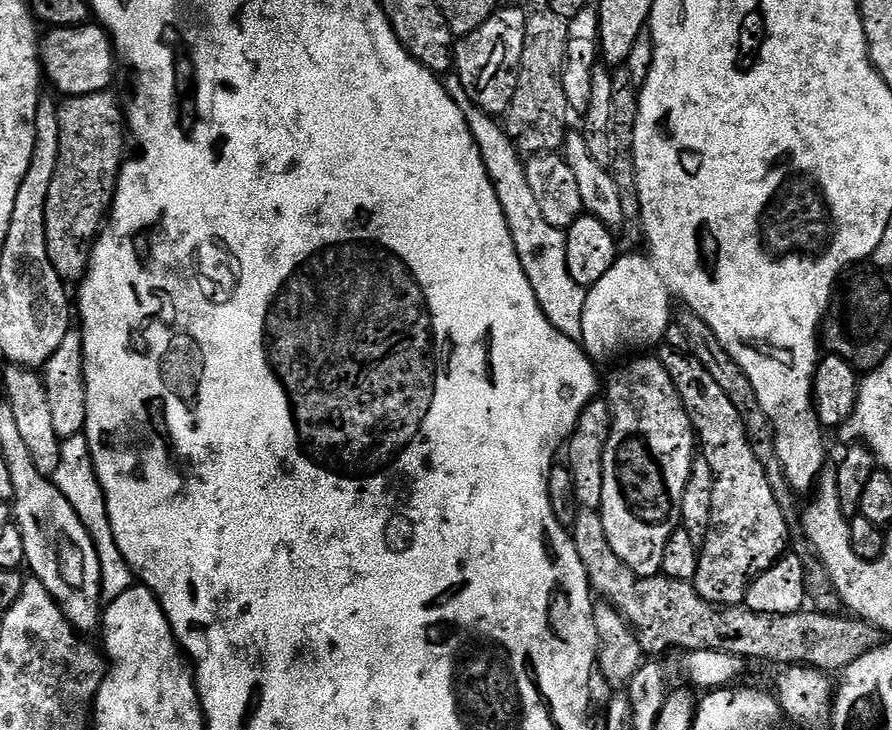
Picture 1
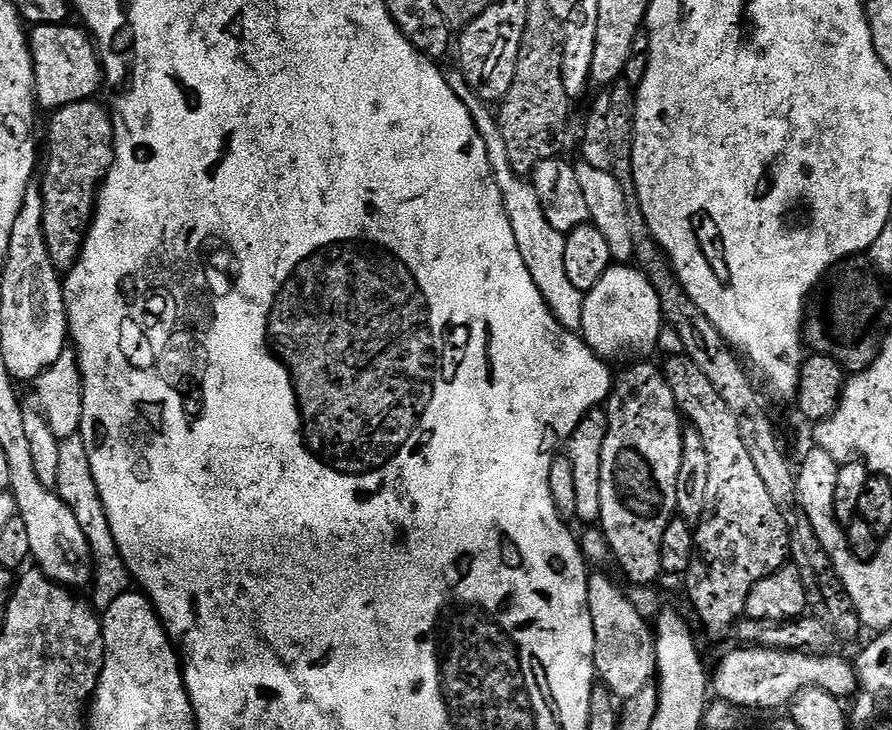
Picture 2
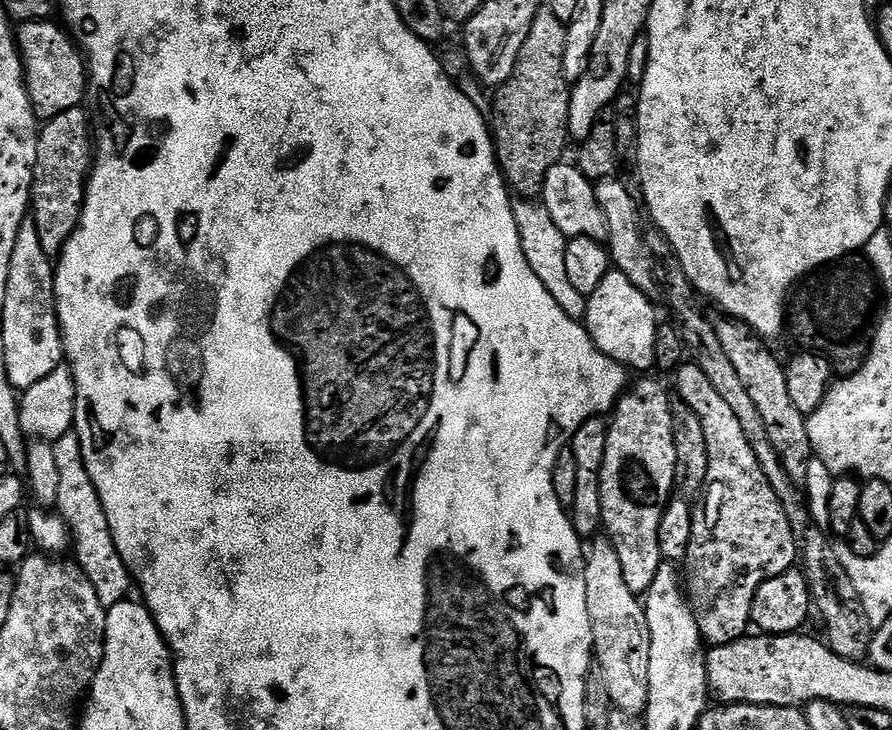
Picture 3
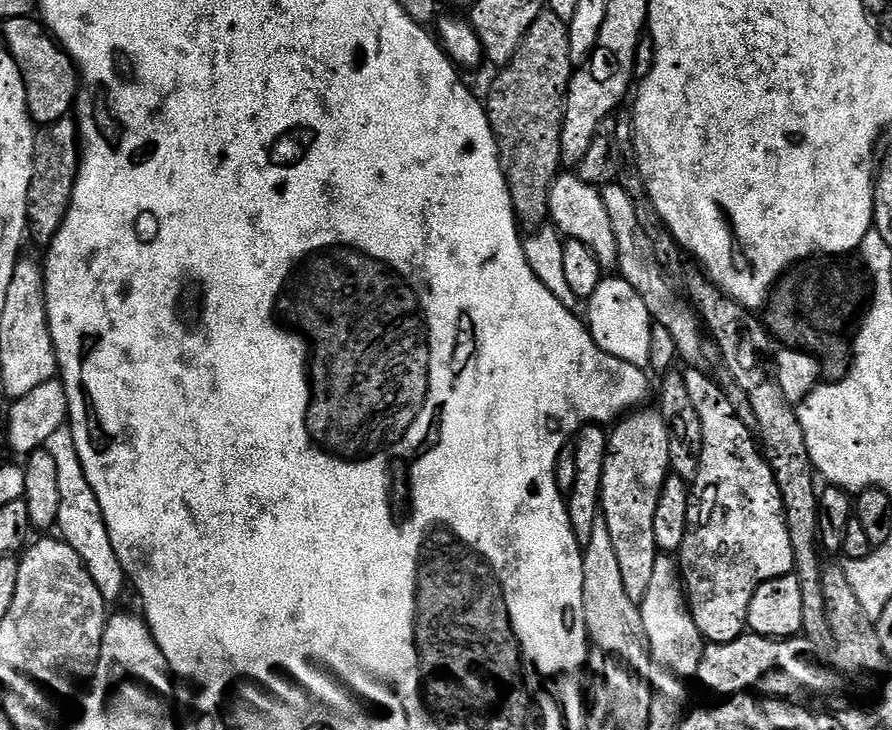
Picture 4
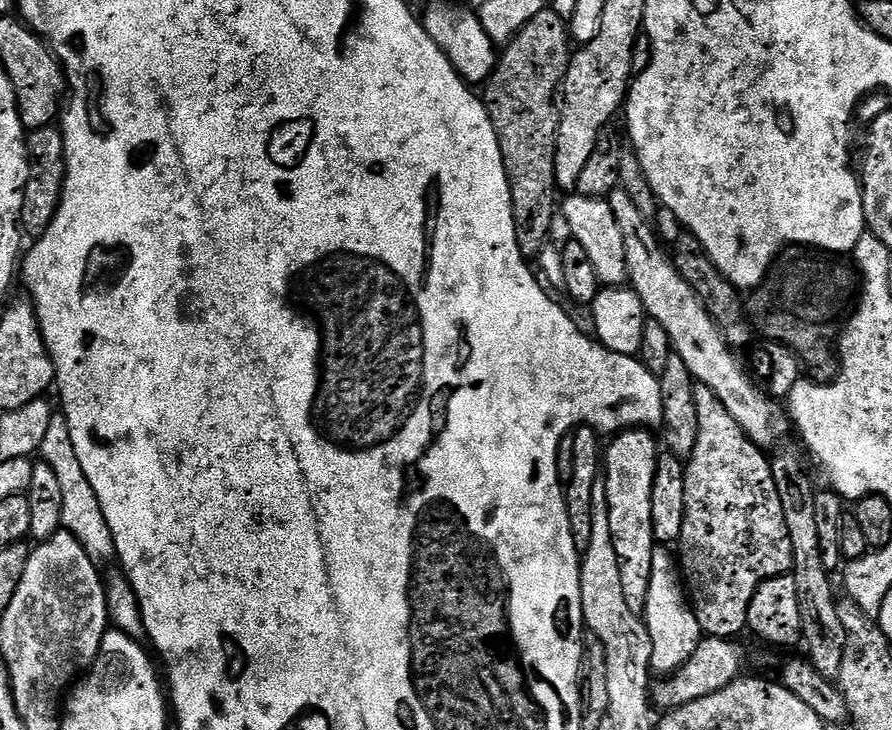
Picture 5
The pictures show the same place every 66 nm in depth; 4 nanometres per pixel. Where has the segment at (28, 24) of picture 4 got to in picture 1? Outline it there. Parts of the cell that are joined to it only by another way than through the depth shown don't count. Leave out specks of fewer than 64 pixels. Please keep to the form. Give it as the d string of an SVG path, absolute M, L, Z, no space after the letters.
M89 22L79 24L76 28L52 28L43 37L40 46L40 63L42 65L42 76L61 92L61 97L85 96L86 94L98 94L109 91L113 86L112 79L116 76L118 69L118 57L116 49L112 46L112 37L100 27L99 23Z

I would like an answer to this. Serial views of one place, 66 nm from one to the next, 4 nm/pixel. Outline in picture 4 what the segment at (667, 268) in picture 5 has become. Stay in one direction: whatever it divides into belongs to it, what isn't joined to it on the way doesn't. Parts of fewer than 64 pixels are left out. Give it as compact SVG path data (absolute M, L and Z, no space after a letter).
M613 182L603 189L604 201L606 202L606 214L610 214L610 226L614 226L614 238L618 238L618 272L624 283L634 286L634 290L642 298L642 302L646 302L646 310L652 315L655 323L666 326L666 330L670 330L670 335L674 337L674 343L678 345L680 351L679 359L684 362L696 362L700 356L700 351L704 348L705 337L702 335L702 321L694 311L693 305L687 299L678 297L672 293L673 281L668 279L663 270L659 266L659 262L655 260L654 246L651 245L650 239L647 238L646 232L643 230L641 223L637 219L637 211L634 210L634 204L629 194L619 182Z

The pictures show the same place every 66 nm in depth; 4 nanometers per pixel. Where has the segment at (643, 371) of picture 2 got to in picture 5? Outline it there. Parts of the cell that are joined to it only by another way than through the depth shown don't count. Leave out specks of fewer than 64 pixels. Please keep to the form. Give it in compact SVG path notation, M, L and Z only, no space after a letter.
M642 428L621 431L613 439L617 440L609 448L607 445L602 456L602 482L606 490L606 502L610 514L610 534L614 538L614 551L618 553L618 570L622 574L622 594L625 596L630 610L634 610L638 614L643 613L646 594L650 594L650 570L654 562L654 550L658 546L654 538L650 502L654 494L656 467L662 452L658 447L657 437L655 440L652 436L655 435L651 431Z

